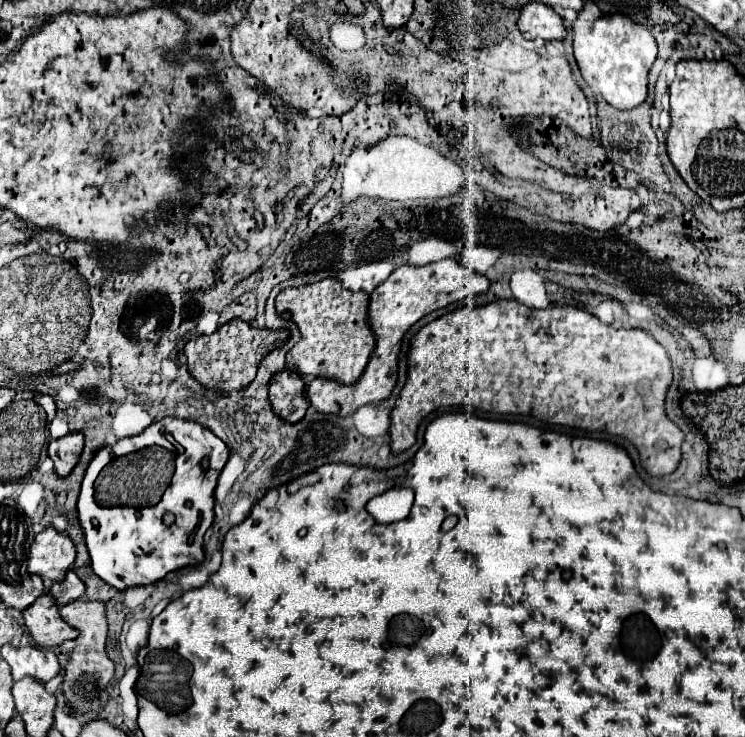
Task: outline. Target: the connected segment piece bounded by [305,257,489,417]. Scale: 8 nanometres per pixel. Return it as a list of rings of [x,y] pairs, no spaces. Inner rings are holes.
[[[455,257],[437,261],[437,263],[429,263],[423,267],[413,267],[413,265],[397,267],[389,275],[389,279],[371,293],[367,317],[369,317],[369,327],[375,335],[377,345],[371,353],[371,359],[367,363],[365,373],[361,375],[361,379],[349,387],[335,383],[331,379],[311,379],[309,385],[305,387],[307,401],[319,413],[347,417],[363,405],[379,403],[379,401],[387,399],[397,383],[397,355],[399,355],[399,347],[401,347],[401,341],[403,341],[407,329],[413,323],[417,323],[421,317],[429,315],[431,311],[447,307],[451,303],[459,303],[473,295],[481,295],[487,289],[489,289],[489,279],[485,275],[471,273]]]

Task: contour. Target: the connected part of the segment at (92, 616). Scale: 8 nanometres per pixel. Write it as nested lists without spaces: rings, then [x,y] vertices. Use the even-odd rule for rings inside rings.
[[[75,599],[63,607],[59,607],[59,615],[63,621],[67,621],[71,627],[79,631],[79,637],[75,639],[75,649],[71,653],[71,661],[65,669],[65,681],[63,681],[63,695],[69,701],[69,705],[77,713],[89,713],[99,711],[107,701],[107,685],[113,679],[115,665],[105,653],[105,639],[107,639],[107,619],[105,619],[105,605],[101,601],[87,601],[87,599]]]

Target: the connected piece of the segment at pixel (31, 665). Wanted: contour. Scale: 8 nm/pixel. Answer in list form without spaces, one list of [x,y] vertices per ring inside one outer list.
[[[3,645],[1,657],[11,665],[15,681],[25,675],[33,675],[39,681],[47,683],[61,669],[59,659],[51,649],[39,649],[33,645],[25,645],[25,647]]]

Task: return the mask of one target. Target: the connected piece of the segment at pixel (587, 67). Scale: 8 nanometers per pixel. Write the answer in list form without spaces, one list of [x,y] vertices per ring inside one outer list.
[[[587,1],[573,23],[573,51],[583,79],[617,109],[633,109],[647,97],[647,75],[657,57],[657,43],[645,25],[615,13],[605,15]]]

